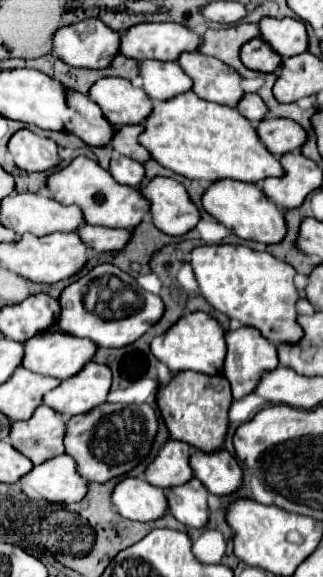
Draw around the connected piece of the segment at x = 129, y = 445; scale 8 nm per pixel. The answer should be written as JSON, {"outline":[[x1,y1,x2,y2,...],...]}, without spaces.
{"outline":[[102,403,86,415,68,419,66,453,78,463,78,473,96,483,106,483,114,477,124,477,138,463,142,463,158,435,158,413,150,405]]}

